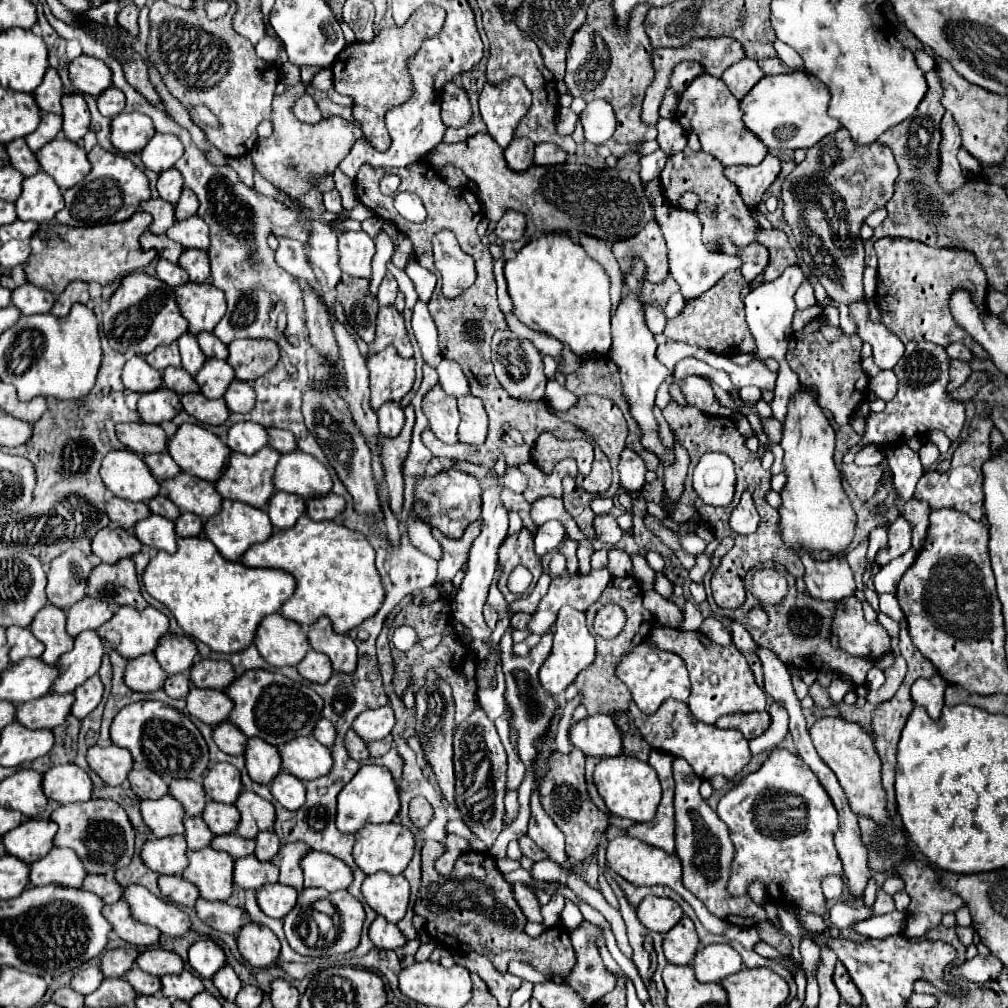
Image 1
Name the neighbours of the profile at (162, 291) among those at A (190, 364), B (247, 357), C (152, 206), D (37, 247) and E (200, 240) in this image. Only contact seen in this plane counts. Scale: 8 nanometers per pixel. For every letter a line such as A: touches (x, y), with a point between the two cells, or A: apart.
A: touches (180, 336)
B: apart
C: apart
D: touches (128, 273)
E: apart

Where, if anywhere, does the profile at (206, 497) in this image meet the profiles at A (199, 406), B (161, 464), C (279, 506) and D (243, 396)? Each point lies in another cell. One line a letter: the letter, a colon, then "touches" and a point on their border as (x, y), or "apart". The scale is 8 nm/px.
A: apart
B: touches (171, 478)
C: apart
D: apart

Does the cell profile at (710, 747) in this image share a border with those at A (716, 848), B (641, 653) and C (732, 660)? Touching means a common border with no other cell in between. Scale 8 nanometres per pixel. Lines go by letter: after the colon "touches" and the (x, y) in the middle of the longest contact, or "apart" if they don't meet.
A: touches (690, 766)
B: touches (658, 707)
C: touches (695, 716)

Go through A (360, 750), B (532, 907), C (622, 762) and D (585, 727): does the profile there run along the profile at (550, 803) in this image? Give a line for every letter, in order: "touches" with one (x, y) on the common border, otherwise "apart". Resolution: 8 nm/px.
A: apart
B: apart
C: touches (622, 817)
D: touches (579, 748)

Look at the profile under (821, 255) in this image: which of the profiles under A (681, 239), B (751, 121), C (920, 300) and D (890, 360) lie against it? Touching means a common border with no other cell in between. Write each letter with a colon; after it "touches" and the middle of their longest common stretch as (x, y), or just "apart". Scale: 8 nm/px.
A: apart
B: touches (823, 138)
C: touches (878, 309)
D: touches (867, 309)

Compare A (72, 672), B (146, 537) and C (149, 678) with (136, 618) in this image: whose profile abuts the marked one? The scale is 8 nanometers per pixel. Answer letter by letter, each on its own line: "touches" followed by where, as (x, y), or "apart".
A: touches (100, 636)
B: apart
C: touches (140, 655)

